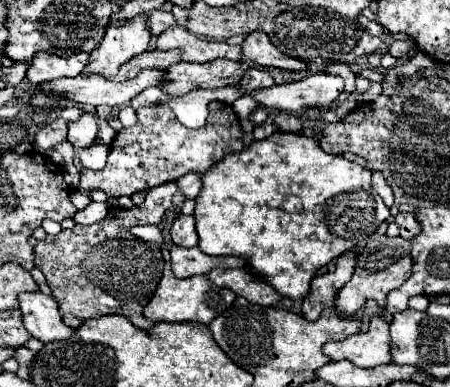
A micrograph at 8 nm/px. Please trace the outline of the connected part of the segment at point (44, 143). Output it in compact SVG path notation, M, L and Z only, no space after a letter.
M55 118L53 122L39 128L39 132L35 134L35 148L37 152L47 154L49 150L53 150L55 144L65 142L65 138L67 138L67 122L63 118Z

